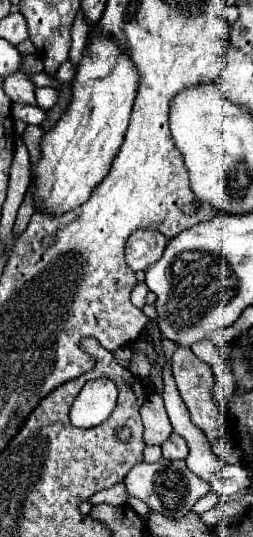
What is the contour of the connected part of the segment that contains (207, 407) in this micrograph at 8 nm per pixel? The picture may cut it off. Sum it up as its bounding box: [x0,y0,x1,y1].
[172,345,222,441]

